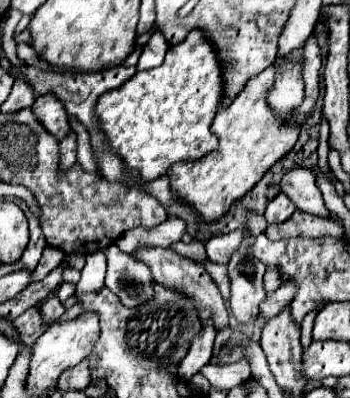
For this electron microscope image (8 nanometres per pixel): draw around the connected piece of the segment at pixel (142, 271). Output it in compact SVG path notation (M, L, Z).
M115 244L103 250L107 256L107 276L105 286L111 288L125 306L137 306L153 296L151 272L145 264L119 252Z

